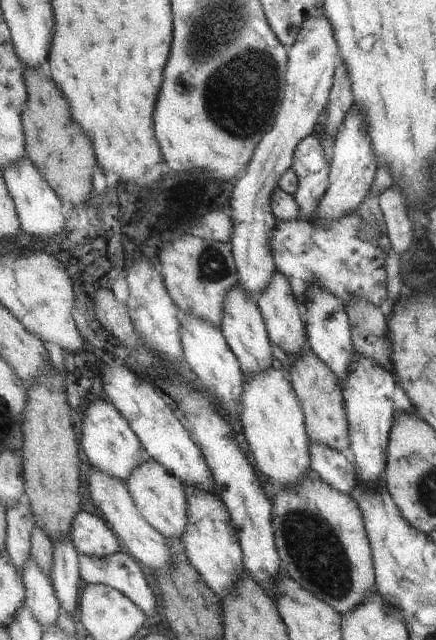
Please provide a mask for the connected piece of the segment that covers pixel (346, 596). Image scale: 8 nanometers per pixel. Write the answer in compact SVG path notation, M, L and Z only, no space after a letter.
M313 469L302 487L294 491L276 487L274 492L273 523L283 574L332 605L341 615L374 599L378 589L373 548L357 501L324 483Z

